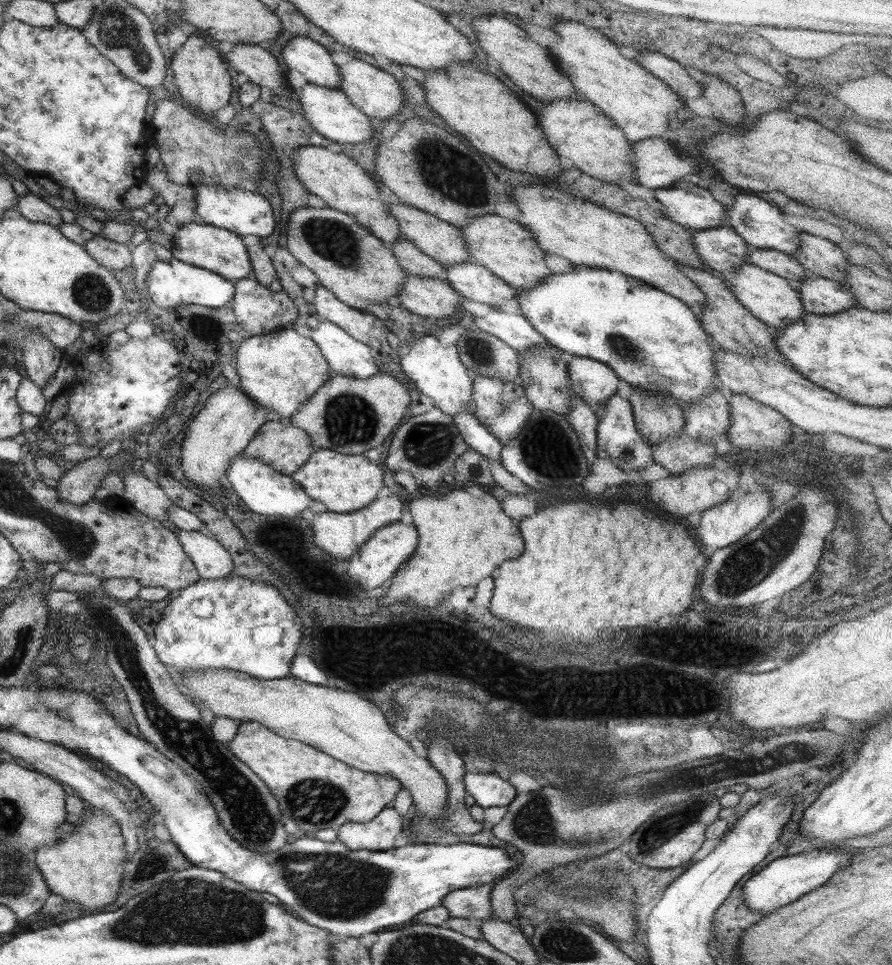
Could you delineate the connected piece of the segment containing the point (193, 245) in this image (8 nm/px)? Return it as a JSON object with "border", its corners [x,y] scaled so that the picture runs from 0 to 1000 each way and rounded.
{"border":[[[215,228],[203,232],[193,245],[189,259],[194,267],[203,273],[228,278],[230,281],[244,284],[261,293],[281,286],[281,274],[279,274],[276,256],[270,251],[270,245],[249,236],[241,236],[232,231],[223,233]]]}

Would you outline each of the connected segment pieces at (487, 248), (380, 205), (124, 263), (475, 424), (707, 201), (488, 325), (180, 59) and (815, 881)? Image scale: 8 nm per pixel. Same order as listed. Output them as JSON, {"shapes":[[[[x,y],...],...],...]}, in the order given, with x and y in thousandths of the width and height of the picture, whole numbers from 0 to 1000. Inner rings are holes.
{"shapes":[[[[557,221],[534,224],[516,236],[521,257],[529,272],[548,280],[581,303],[594,301],[596,296],[619,284],[609,270],[610,262],[602,257],[602,251],[598,249],[598,245],[589,238],[590,236],[580,229],[572,229]]],[[[336,151],[332,153],[330,175],[332,183],[346,201],[360,205],[364,215],[374,216],[397,226],[429,253],[443,252],[450,246],[445,227],[437,223],[434,211],[427,207],[420,188],[396,166],[358,151]]],[[[112,241],[98,250],[93,257],[104,270],[122,282],[136,282],[148,275],[147,256],[118,249]]],[[[516,427],[506,431],[517,454],[525,460],[525,464],[553,477],[561,479],[563,460],[546,448],[546,445],[528,429]]],[[[770,188],[734,196],[734,207],[746,216],[741,224],[776,238],[815,235],[814,213],[800,207],[794,196]]],[[[550,320],[549,324],[530,332],[534,340],[558,350],[568,359],[585,367],[596,359],[612,359],[614,354],[604,346],[586,326],[571,325],[562,320]]],[[[220,33],[210,38],[192,60],[191,70],[201,99],[214,110],[223,112],[228,118],[241,121],[242,115],[256,108],[259,97],[259,80],[257,72],[252,72],[248,55],[237,49],[230,40],[225,40],[223,33]]],[[[922,879],[904,885],[869,889],[858,899],[836,912],[832,918],[832,934],[840,943],[849,945],[849,947],[861,948],[923,916],[938,899],[952,894],[954,888],[954,885]]]]}

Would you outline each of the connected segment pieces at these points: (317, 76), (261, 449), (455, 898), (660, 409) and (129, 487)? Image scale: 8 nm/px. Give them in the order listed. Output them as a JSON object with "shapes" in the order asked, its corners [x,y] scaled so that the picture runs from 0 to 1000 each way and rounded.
{"shapes":[[[[331,38],[315,52],[323,72],[333,73],[346,87],[362,91],[380,92],[383,79],[373,65],[368,49],[343,38]]],[[[305,433],[288,444],[286,452],[271,466],[271,473],[287,475],[293,481],[305,485],[308,489],[325,493],[346,475],[351,468],[346,453],[336,444],[326,441],[323,436]]],[[[556,914],[518,920],[501,925],[493,939],[501,942],[503,951],[522,951],[539,955],[553,950],[549,938],[549,924]]],[[[709,402],[710,407],[705,411],[705,419],[709,423],[711,440],[714,448],[720,451],[720,455],[730,463],[754,450],[766,450],[767,440],[766,422],[757,417],[752,410],[743,410],[742,408],[730,409],[717,402]]],[[[145,488],[137,495],[138,514],[136,517],[145,521],[159,534],[180,540],[186,537],[186,526],[193,523],[180,505],[159,489]]]]}

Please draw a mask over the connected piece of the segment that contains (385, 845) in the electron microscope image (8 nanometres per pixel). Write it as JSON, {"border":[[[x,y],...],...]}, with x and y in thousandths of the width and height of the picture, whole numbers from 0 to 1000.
{"border":[[[434,835],[414,852],[388,852],[377,858],[377,870],[383,873],[391,882],[430,882],[441,879],[443,866],[450,862],[452,847]]]}

